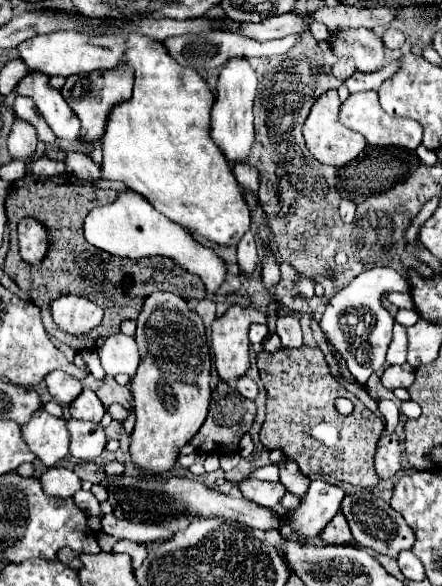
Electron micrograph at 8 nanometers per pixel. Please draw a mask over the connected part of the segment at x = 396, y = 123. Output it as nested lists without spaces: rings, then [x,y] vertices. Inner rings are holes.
[[[362,91],[352,93],[340,109],[340,121],[350,127],[352,131],[358,131],[366,137],[368,145],[380,145],[380,147],[404,147],[414,151],[422,143],[422,125],[414,119],[402,119],[402,117],[390,117],[378,103],[376,91]]]

